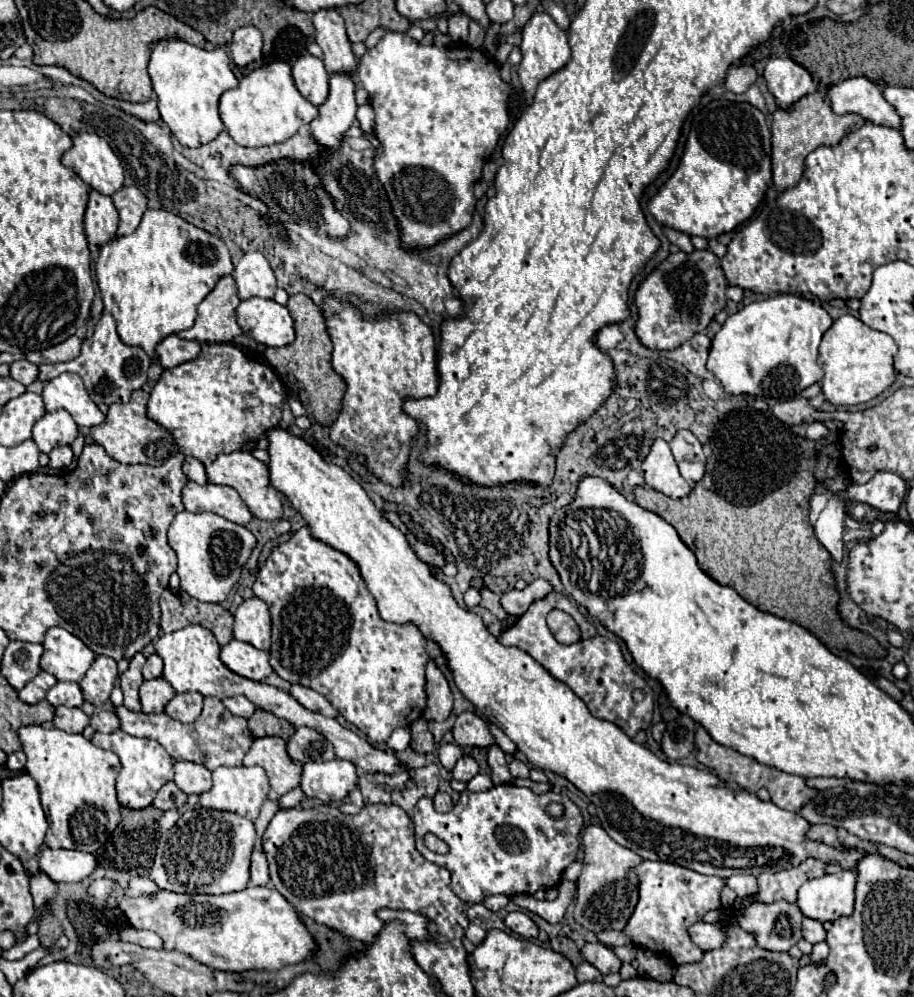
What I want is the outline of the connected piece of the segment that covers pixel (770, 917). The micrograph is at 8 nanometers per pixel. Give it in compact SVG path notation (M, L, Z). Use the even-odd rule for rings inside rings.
M749 904L731 908L741 928L755 936L757 944L771 952L787 952L801 940L801 910L797 904Z

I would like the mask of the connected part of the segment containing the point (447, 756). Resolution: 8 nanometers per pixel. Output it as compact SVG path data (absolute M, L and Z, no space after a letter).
M443 744L443 746L439 748L439 760L441 760L443 768L447 768L447 770L453 770L455 762L457 762L461 756L463 756L463 752L461 752L461 748L459 748L457 744Z

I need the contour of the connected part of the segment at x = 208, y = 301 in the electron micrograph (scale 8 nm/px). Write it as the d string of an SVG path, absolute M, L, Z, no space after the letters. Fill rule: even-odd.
M223 276L211 294L199 304L199 314L189 330L179 332L183 340L197 340L199 344L221 344L231 342L241 334L235 322L235 308L239 304L237 286L233 276Z

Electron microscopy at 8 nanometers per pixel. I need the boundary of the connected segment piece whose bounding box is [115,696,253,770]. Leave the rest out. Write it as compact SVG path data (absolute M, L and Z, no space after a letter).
M205 698L205 706L201 716L191 722L183 724L179 720L169 718L167 714L145 714L145 712L131 712L125 706L115 706L117 718L121 722L121 730L125 730L131 736L143 736L143 738L153 738L157 740L167 754L173 760L189 760L203 764L209 770L215 770L219 766L241 766L241 760L245 752L249 750L253 736L247 728L247 720L233 716L219 698Z

